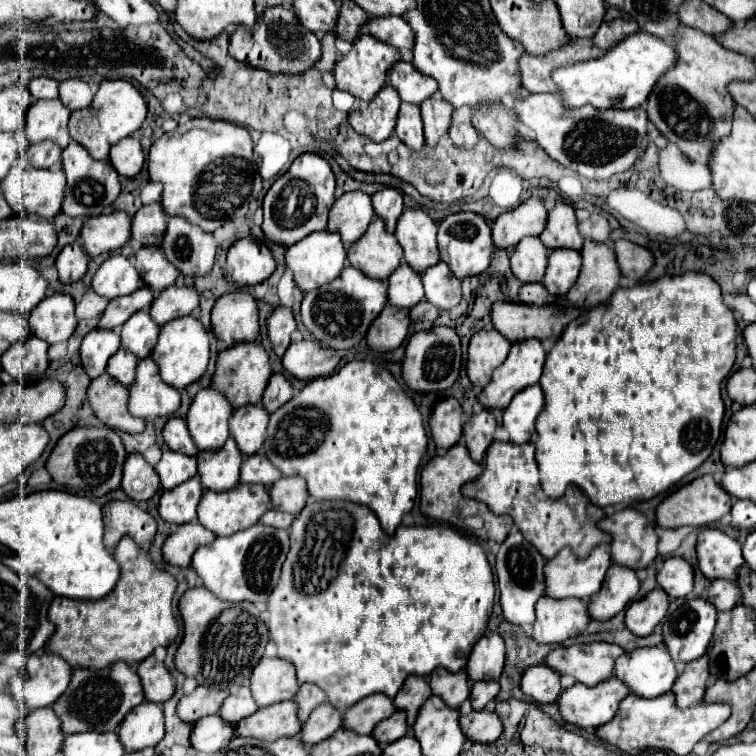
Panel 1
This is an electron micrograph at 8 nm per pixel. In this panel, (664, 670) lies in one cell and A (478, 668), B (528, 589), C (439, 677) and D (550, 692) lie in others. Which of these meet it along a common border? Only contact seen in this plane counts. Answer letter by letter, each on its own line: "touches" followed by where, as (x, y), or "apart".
A: apart
B: apart
C: apart
D: apart

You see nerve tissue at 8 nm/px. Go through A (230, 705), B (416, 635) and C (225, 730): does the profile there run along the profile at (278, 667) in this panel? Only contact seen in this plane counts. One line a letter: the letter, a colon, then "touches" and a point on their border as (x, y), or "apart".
A: touches (253, 698)
B: touches (292, 666)
C: apart

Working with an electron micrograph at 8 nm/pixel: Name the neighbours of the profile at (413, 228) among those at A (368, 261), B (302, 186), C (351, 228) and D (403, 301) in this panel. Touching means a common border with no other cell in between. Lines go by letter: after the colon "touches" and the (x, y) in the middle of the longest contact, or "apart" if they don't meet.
A: touches (399, 245)
B: apart
C: apart
D: touches (411, 266)

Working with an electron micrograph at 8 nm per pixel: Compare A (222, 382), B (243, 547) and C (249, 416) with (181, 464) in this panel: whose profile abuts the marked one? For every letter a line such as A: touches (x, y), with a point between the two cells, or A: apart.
A: apart
B: apart
C: apart

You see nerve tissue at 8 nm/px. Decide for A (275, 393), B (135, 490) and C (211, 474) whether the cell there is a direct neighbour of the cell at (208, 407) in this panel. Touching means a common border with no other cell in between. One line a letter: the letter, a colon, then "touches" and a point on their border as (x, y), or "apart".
A: apart
B: apart
C: touches (217, 448)

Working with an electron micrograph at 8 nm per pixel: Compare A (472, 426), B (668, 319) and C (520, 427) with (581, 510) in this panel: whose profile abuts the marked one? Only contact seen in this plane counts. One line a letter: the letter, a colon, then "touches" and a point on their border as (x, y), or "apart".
A: touches (486, 451)
B: touches (586, 496)
C: touches (519, 443)

